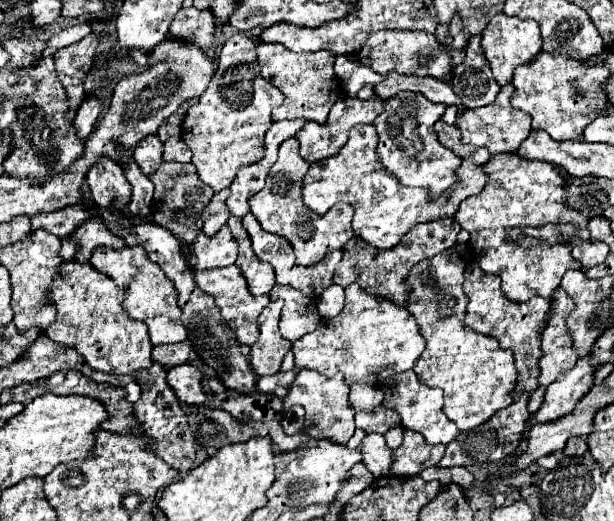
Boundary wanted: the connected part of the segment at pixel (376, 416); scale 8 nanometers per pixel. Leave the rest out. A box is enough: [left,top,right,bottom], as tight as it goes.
[355,407,399,433]

